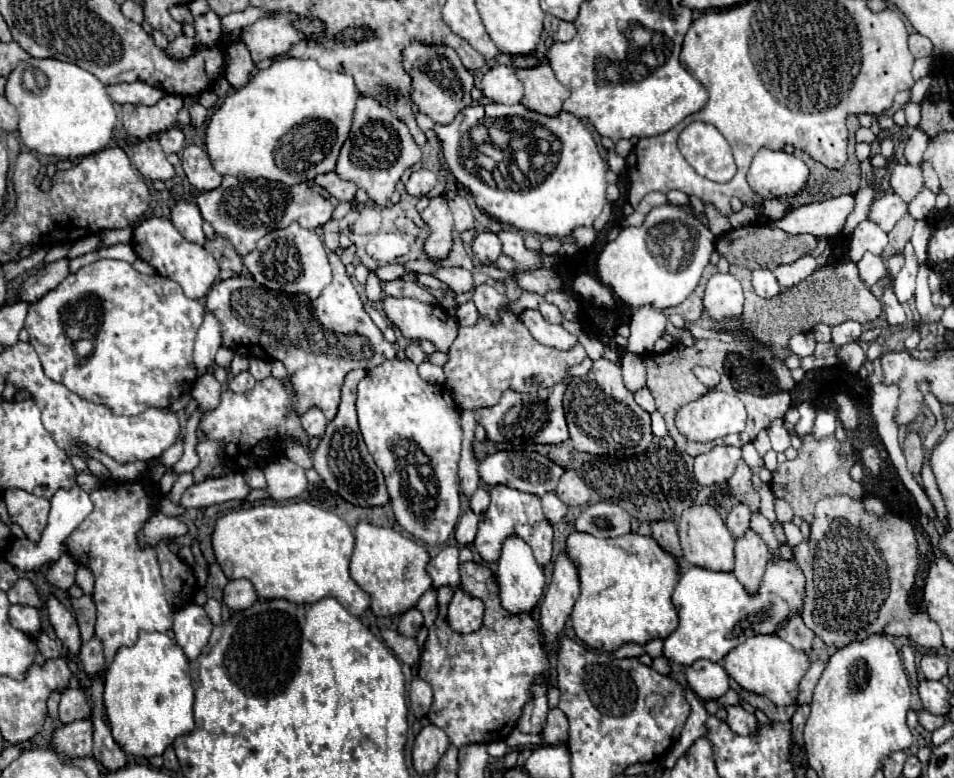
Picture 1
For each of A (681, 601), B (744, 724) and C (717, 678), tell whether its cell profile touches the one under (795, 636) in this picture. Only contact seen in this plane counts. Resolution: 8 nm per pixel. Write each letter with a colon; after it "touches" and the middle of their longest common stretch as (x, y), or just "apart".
A: touches (786, 622)
B: apart
C: apart

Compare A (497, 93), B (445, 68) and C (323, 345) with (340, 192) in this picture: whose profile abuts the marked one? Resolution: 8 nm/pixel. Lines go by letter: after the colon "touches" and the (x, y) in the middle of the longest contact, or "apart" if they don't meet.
A: apart
B: apart
C: apart

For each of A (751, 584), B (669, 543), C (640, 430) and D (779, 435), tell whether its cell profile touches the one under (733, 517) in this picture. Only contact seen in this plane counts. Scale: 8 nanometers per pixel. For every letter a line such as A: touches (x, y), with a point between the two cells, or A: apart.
A: touches (743, 533)
B: apart
C: apart
D: apart

